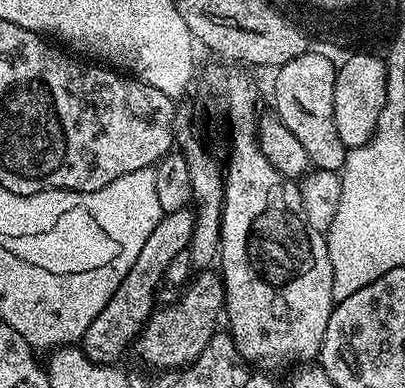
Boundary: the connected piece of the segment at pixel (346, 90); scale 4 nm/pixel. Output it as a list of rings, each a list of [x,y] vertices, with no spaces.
[[[352,52],[343,63],[339,63],[334,84],[334,128],[338,128],[338,136],[342,136],[342,144],[349,148],[366,144],[374,136],[378,128],[378,116],[382,112],[382,104],[386,104],[386,64],[381,55],[374,52]]]

